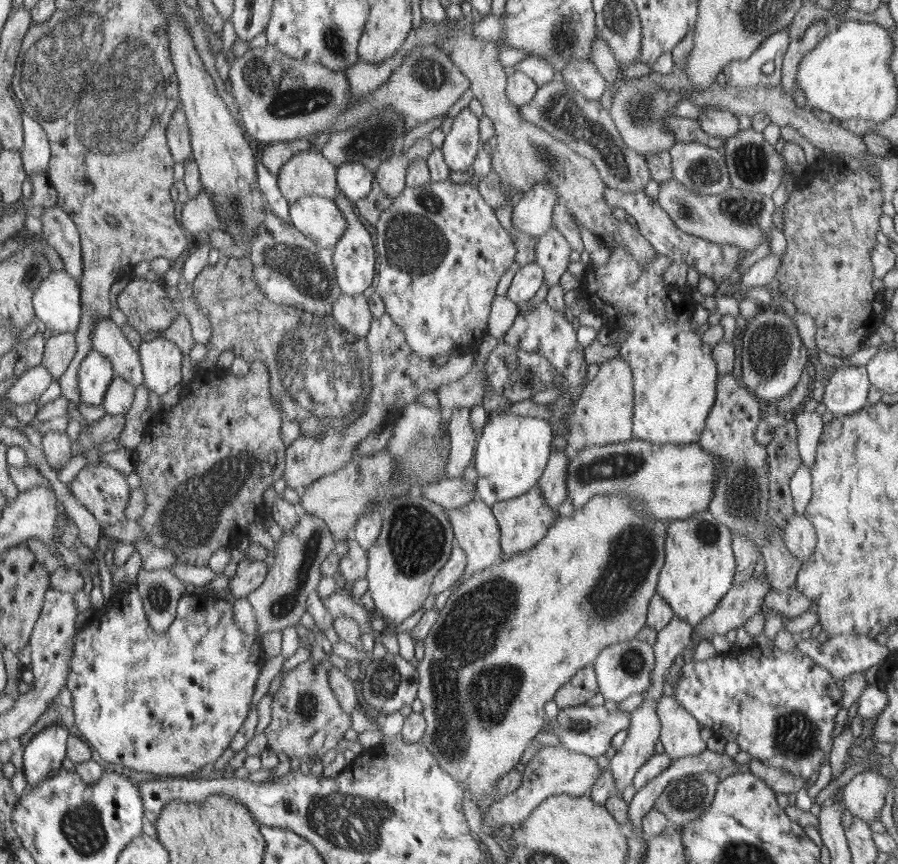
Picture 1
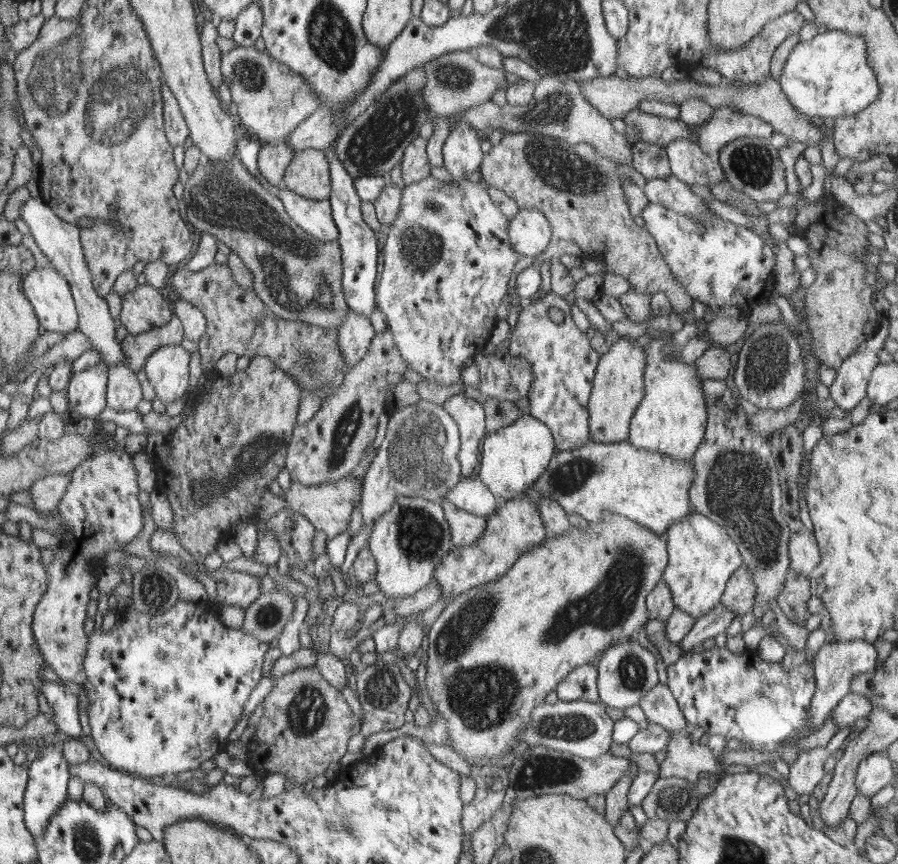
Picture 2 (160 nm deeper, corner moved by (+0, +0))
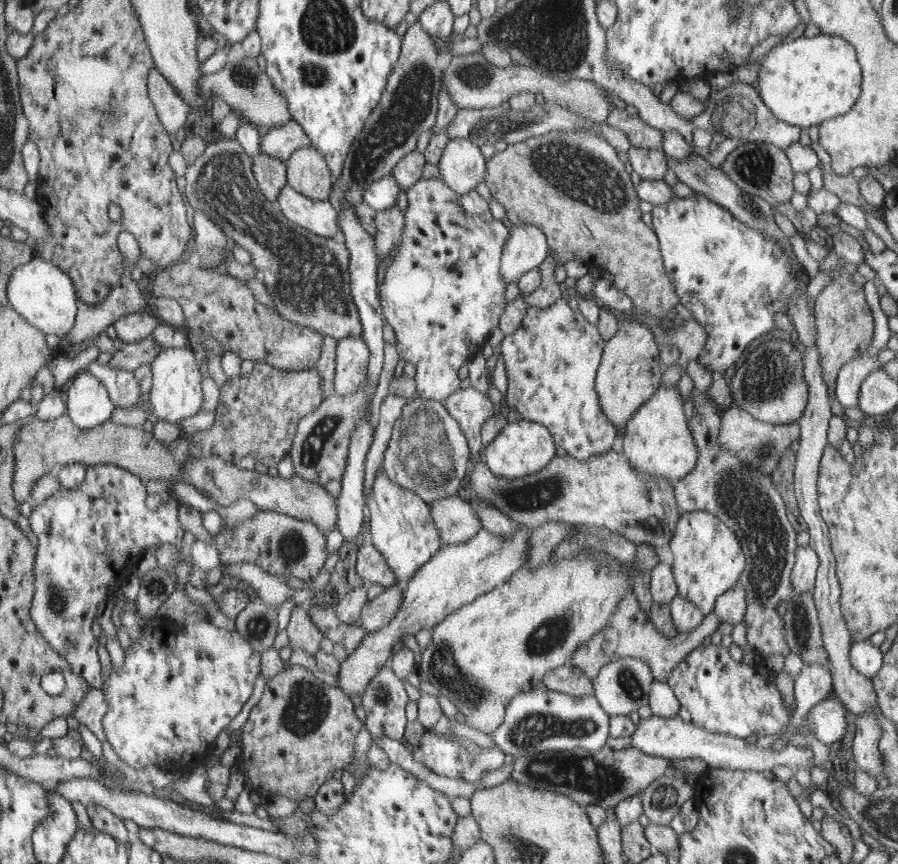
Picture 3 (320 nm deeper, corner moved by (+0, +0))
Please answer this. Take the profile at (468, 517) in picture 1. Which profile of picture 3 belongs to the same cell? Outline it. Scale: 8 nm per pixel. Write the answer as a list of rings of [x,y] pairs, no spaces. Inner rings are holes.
[[[451,495],[449,498],[430,502],[432,521],[440,533],[441,545],[468,541],[481,529],[480,521],[473,513],[473,505]]]

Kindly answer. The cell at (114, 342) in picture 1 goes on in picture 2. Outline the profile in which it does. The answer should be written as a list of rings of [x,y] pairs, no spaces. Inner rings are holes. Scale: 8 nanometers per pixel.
[[[28,197],[19,207],[19,217],[29,229],[39,250],[49,260],[50,266],[67,279],[71,288],[72,299],[75,300],[76,311],[79,312],[78,331],[91,343],[91,350],[100,355],[105,364],[122,364],[127,366],[128,356],[124,348],[115,341],[115,324],[108,312],[106,302],[96,295],[92,287],[92,277],[80,246],[80,235],[77,225],[65,222],[47,206],[40,197]]]

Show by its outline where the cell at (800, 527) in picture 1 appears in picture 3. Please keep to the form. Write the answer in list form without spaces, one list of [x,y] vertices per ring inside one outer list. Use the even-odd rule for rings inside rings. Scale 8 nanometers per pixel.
[[[797,546],[794,550],[794,565],[789,576],[792,592],[812,592],[818,568],[818,558],[811,547]]]

